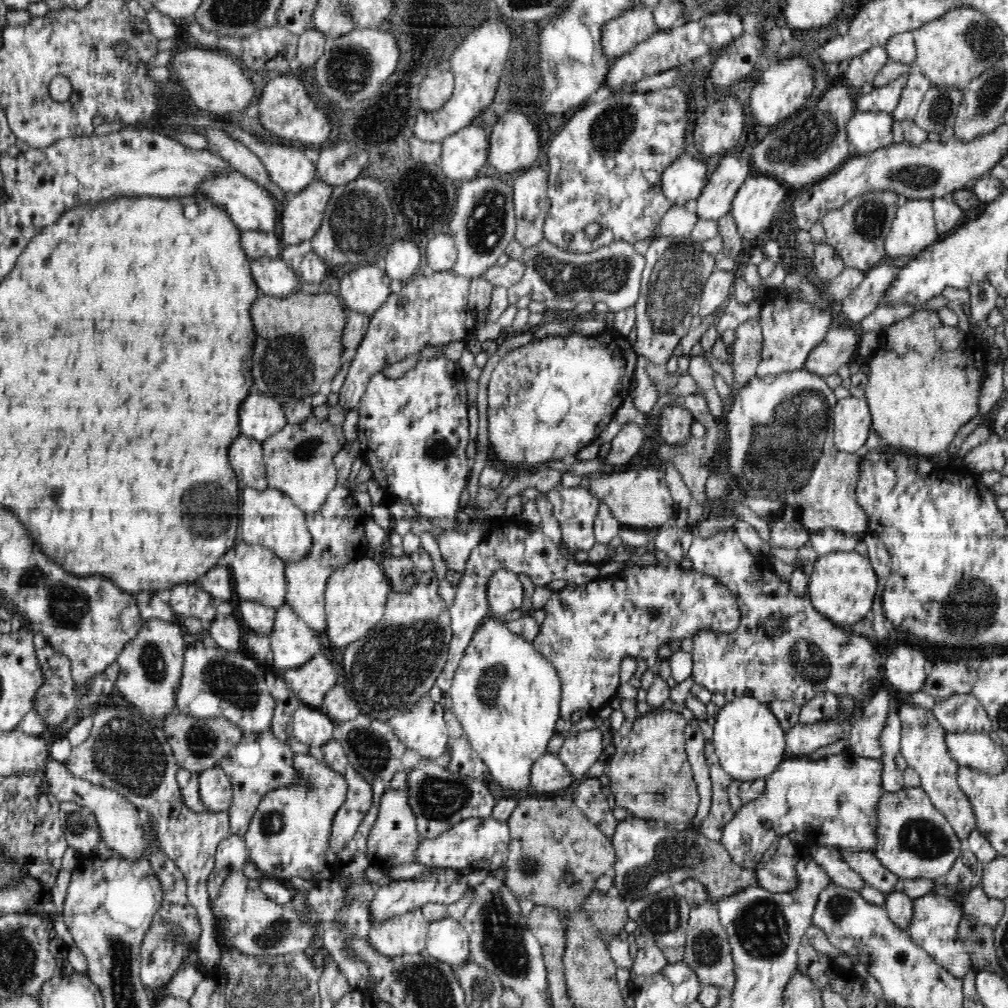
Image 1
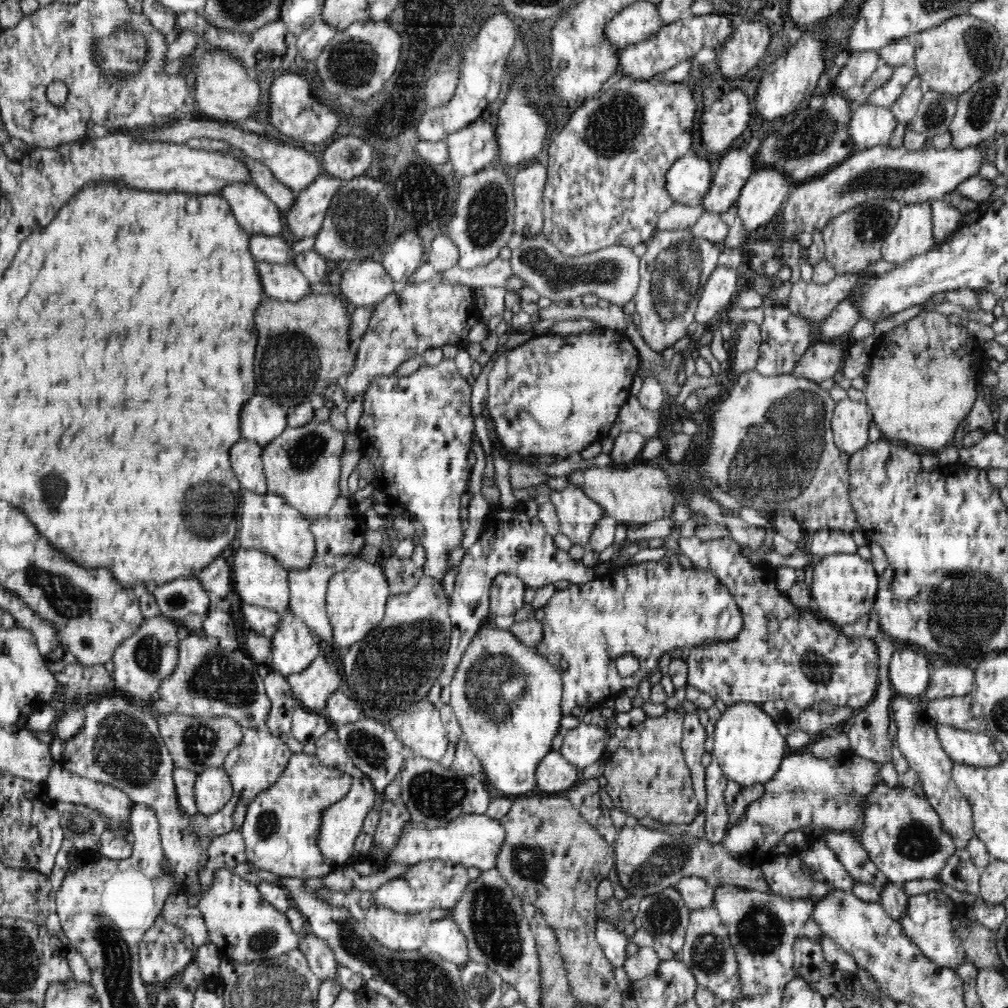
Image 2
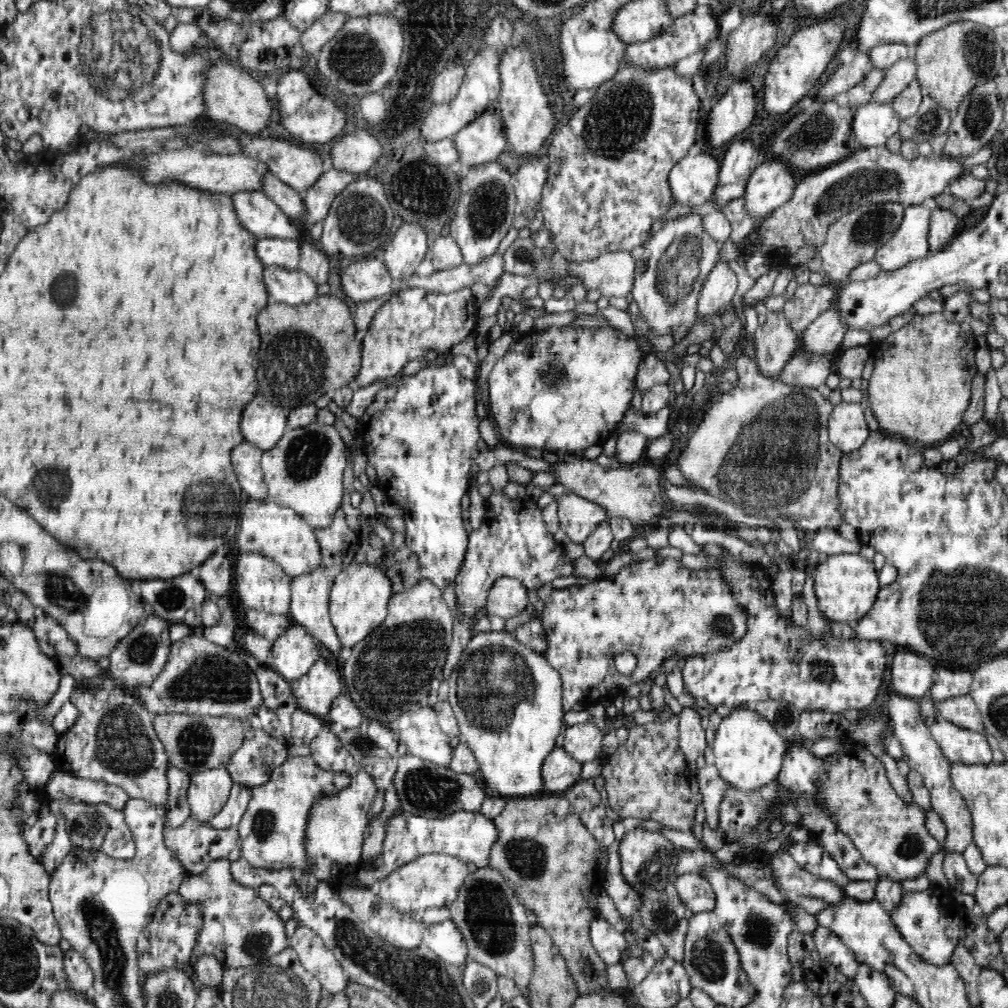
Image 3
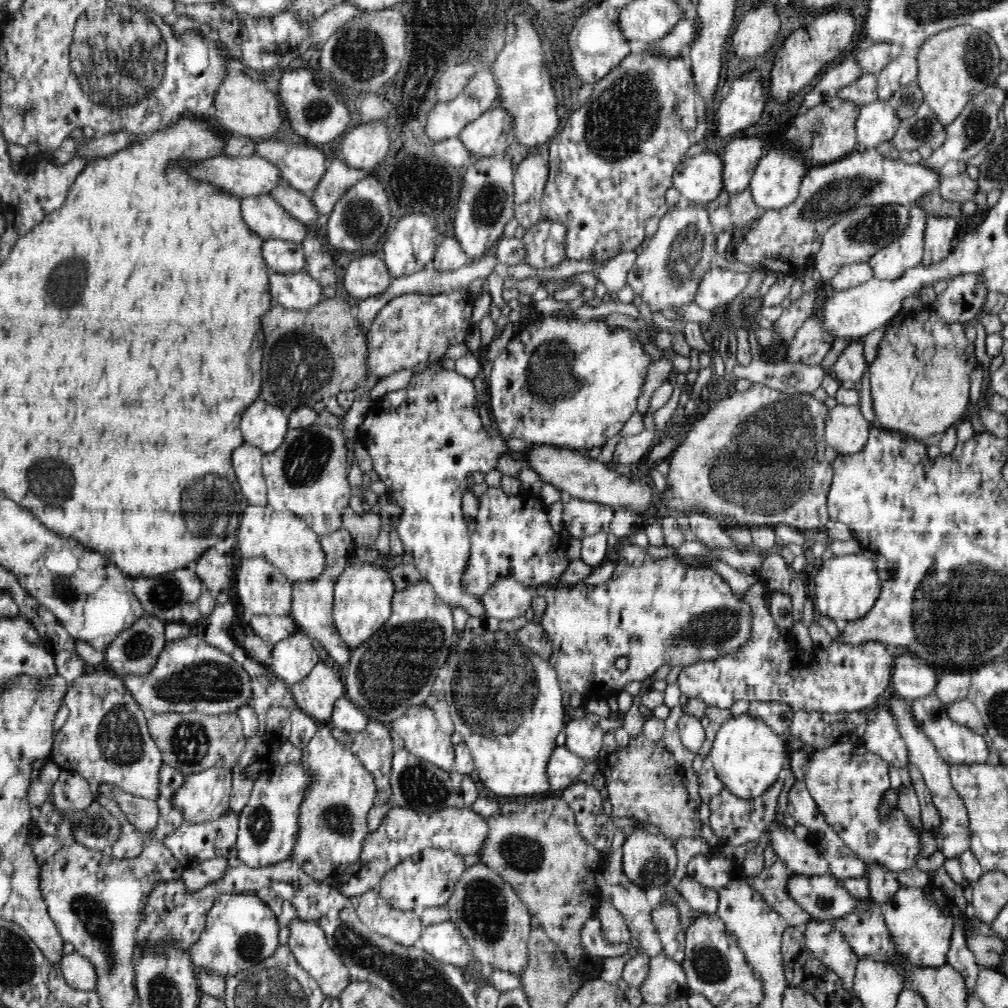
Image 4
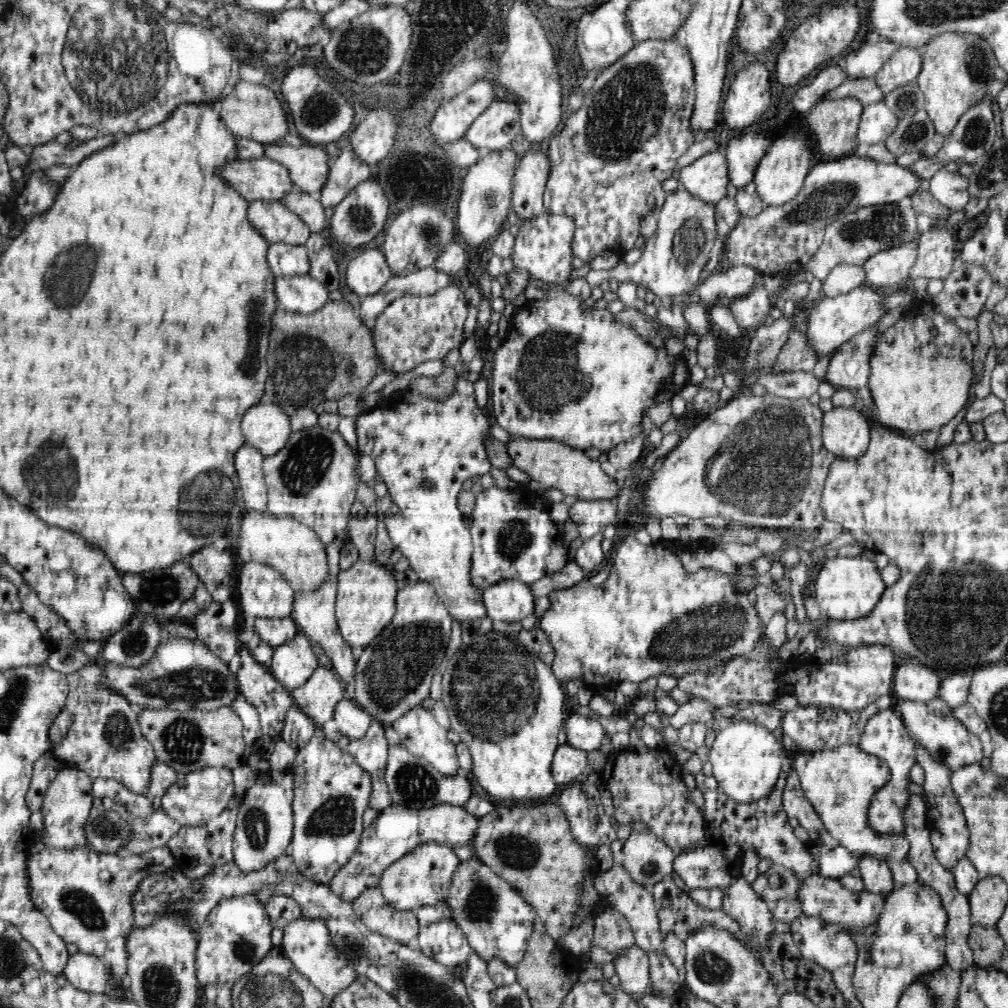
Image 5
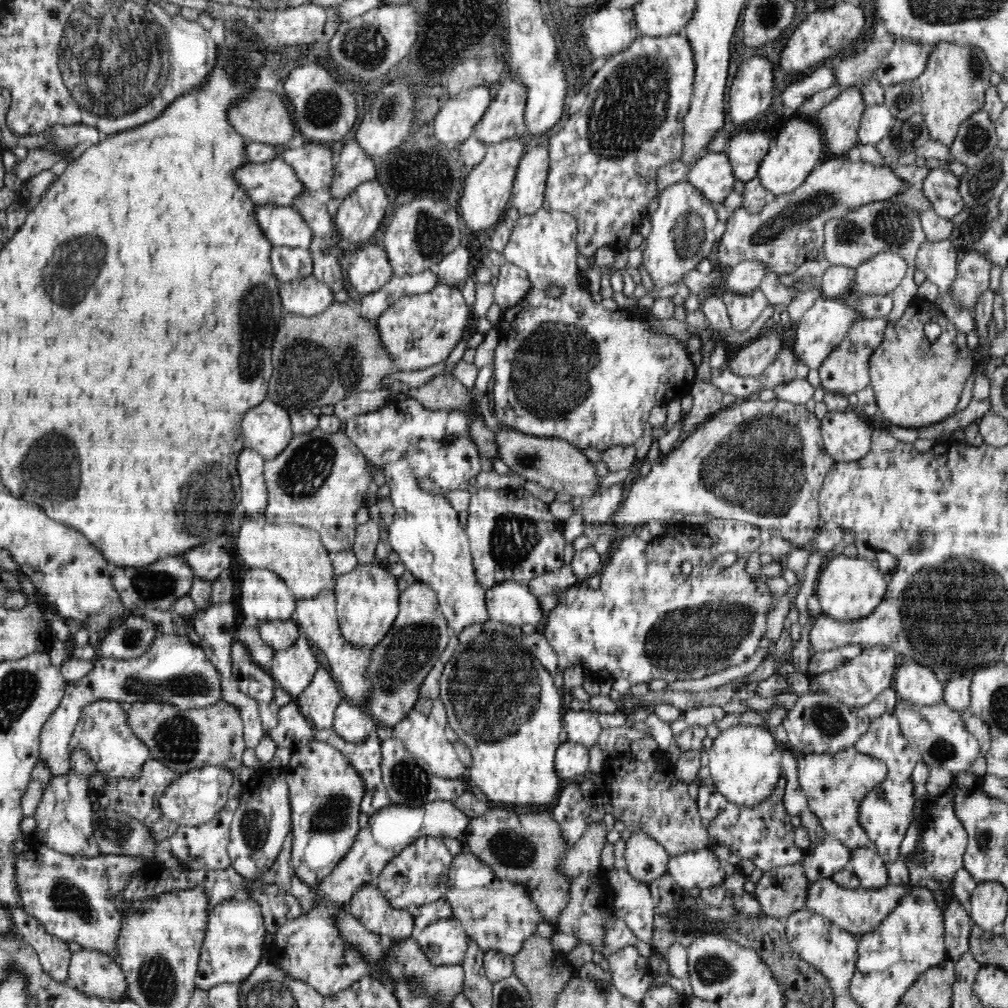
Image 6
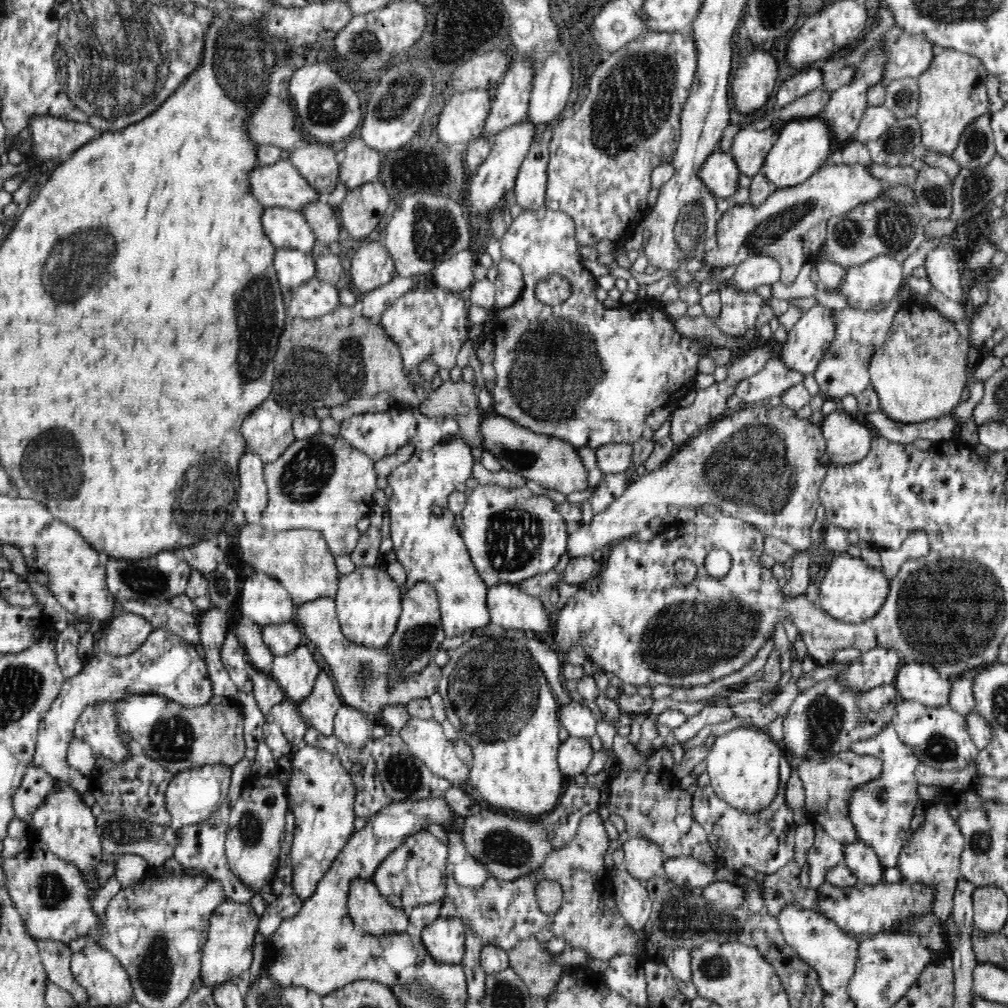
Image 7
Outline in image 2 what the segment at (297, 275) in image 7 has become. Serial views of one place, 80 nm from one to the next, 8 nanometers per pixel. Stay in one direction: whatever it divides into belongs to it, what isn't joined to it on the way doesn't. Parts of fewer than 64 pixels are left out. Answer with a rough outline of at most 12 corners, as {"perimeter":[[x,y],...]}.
{"perimeter":[[250,235],[257,262],[294,264],[290,242],[280,235]]}

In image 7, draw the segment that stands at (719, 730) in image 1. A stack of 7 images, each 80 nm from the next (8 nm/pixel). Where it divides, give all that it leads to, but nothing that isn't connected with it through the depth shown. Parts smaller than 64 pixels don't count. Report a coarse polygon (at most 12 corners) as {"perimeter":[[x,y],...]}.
{"perimeter":[[766,730],[715,737],[706,770],[738,810],[770,806],[784,752]]}

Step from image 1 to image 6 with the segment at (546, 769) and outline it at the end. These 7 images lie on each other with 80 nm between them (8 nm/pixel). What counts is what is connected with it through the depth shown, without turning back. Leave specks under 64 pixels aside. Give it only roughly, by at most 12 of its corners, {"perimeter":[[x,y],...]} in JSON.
{"perimeter":[[565,741],[555,752],[555,772],[576,778],[588,769],[588,749]]}

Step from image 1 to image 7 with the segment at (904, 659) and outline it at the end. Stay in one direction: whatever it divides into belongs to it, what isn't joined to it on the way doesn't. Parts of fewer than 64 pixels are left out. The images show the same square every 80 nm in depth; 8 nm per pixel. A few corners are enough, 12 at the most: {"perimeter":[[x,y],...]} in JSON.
{"perimeter":[[902,665],[900,698],[948,705],[950,684],[933,666]]}

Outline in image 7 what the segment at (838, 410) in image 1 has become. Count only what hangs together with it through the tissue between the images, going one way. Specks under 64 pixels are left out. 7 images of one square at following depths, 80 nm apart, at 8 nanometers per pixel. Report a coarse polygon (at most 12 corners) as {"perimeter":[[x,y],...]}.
{"perimeter":[[840,410],[821,430],[834,465],[872,448],[865,424]]}

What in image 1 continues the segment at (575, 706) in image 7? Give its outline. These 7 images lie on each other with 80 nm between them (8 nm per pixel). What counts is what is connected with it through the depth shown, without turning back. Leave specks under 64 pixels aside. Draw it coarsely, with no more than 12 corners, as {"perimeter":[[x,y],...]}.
{"perimeter":[[594,727],[566,733],[557,752],[574,782],[587,777],[604,746]]}

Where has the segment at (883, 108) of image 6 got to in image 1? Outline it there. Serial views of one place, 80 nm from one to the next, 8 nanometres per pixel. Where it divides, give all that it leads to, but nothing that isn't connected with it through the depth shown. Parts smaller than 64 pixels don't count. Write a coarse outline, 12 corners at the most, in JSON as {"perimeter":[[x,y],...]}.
{"perimeter":[[856,108],[845,126],[851,154],[893,143],[890,113]]}

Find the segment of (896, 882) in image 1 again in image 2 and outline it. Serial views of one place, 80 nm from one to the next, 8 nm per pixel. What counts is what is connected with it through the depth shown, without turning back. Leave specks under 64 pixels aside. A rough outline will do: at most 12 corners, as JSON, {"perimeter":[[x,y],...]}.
{"perimeter":[[846,831],[824,833],[850,877],[878,890],[890,880]]}

